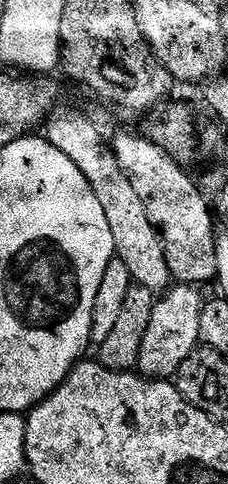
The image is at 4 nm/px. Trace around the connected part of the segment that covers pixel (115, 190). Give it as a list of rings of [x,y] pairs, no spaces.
[[[61,110],[49,115],[43,126],[43,134],[48,142],[83,176],[87,176],[87,184],[91,184],[91,192],[103,204],[103,212],[107,215],[107,224],[111,224],[111,236],[115,236],[116,257],[127,264],[134,283],[138,286],[146,286],[154,292],[164,292],[171,285],[171,275],[165,249],[161,243],[161,234],[151,224],[151,216],[147,216],[147,207],[139,197],[139,192],[127,180],[123,168],[119,168],[119,160],[115,160],[115,152],[112,145],[101,135],[101,130],[85,114],[77,110]]]

